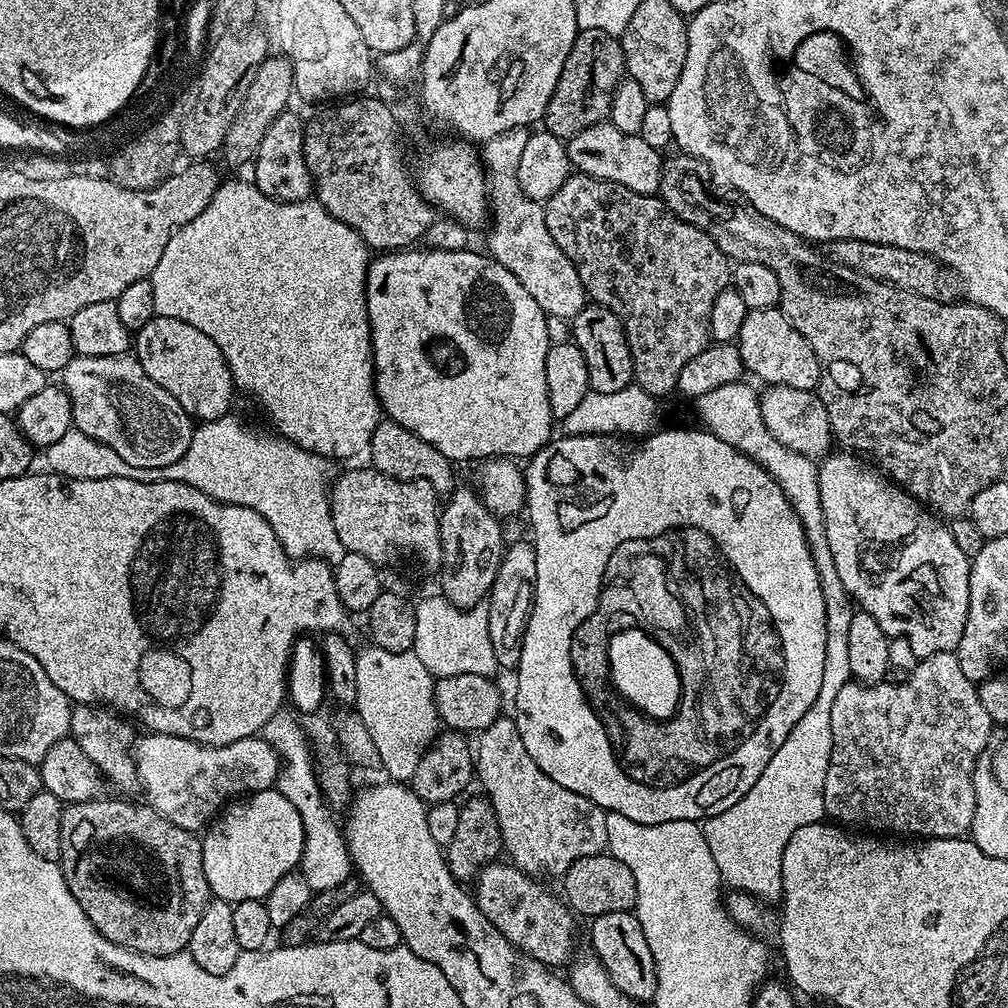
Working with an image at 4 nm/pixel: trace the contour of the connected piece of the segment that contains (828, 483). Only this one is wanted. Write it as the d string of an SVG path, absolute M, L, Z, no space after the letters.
M836 450L824 456L819 461L818 490L822 494L822 516L826 518L826 542L830 542L830 554L834 558L834 567L838 569L838 578L842 578L842 586L846 586L849 596L852 597L855 607L859 611L870 614L878 626L889 638L904 636L913 657L923 658L933 656L939 652L955 652L958 642L962 642L962 630L966 630L966 614L970 606L970 558L962 554L958 542L954 542L952 529L947 523L941 522L925 505L905 492L898 484L892 483L883 472L877 470L867 459L847 450Z

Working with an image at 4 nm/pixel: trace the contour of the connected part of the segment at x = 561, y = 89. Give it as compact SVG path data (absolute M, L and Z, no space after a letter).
M579 29L574 38L574 46L570 46L570 54L566 54L566 66L562 66L562 78L558 78L558 86L554 86L554 94L544 111L542 121L547 135L557 136L560 141L567 142L574 134L582 134L595 124L603 124L608 120L610 106L614 98L614 90L625 79L624 55L617 37L606 34L606 30Z

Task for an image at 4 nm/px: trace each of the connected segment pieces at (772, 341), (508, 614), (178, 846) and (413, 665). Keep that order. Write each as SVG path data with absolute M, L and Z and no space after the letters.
M779 307L753 308L742 322L738 337L743 371L749 376L757 376L764 386L780 385L795 390L811 392L820 387L820 363L810 350L810 342L790 326L790 322L780 313Z
M531 539L516 540L507 545L504 557L500 559L498 574L492 583L492 590L486 597L490 618L490 646L494 646L494 658L501 669L515 670L520 667L524 628L532 612L532 599L536 593L538 562L536 545Z
M87 800L77 804L69 804L62 814L62 850L58 861L66 886L70 886L70 894L78 898L78 906L90 918L90 922L110 942L114 942L123 948L129 948L131 952L141 952L143 956L169 956L185 951L190 942L190 934L194 934L194 926L198 926L198 918L202 918L202 910L206 910L210 893L206 882L206 870L202 870L202 846L201 837L195 832L182 830L182 826L174 826L170 818L158 814L151 804L141 802L141 804L131 804L128 800Z
M373 644L360 648L355 658L357 693L354 710L374 742L374 754L395 783L411 781L418 762L441 731L436 708L435 681L416 652L382 650Z

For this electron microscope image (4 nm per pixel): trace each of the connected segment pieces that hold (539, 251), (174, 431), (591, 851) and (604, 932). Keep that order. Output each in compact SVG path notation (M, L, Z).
M511 128L502 130L502 134L494 134L482 148L482 168L486 173L488 190L488 207L490 223L488 228L487 255L497 260L527 292L542 306L545 316L571 321L586 303L586 293L582 286L582 278L578 278L578 270L562 254L558 242L550 238L550 229L546 226L544 204L532 200L520 185L520 159L528 148L528 128Z
M73 355L62 373L62 387L70 398L72 423L82 434L96 439L99 443L114 450L115 453L136 467L162 467L178 461L185 454L194 429L194 420L179 405L169 391L154 382L143 370L135 355L123 356L78 356Z
M507 714L497 716L496 721L485 732L479 733L478 740L480 740L480 745L477 743L474 748L474 772L478 777L478 784L480 780L481 786L484 787L482 789L483 795L492 803L492 809L498 818L498 824L500 826L502 848L506 856L508 852L507 859L511 863L533 878L539 877L541 875L539 872L545 872L548 876L560 878L571 868L574 862L578 862L578 858L599 856L607 849L608 835L606 834L606 812L604 809L600 808L594 802L590 802L590 798L582 798L582 794L574 794L574 790L566 790L566 786L558 786L558 782L554 782L554 778L550 778L540 769L538 762L534 762L534 758L530 758L530 750L526 750L526 742L522 742L520 725L515 719L511 720Z
M635 911L602 914L591 921L591 951L600 959L608 977L624 994L637 1002L655 1001L658 990L656 954L648 941L646 925L637 918Z

